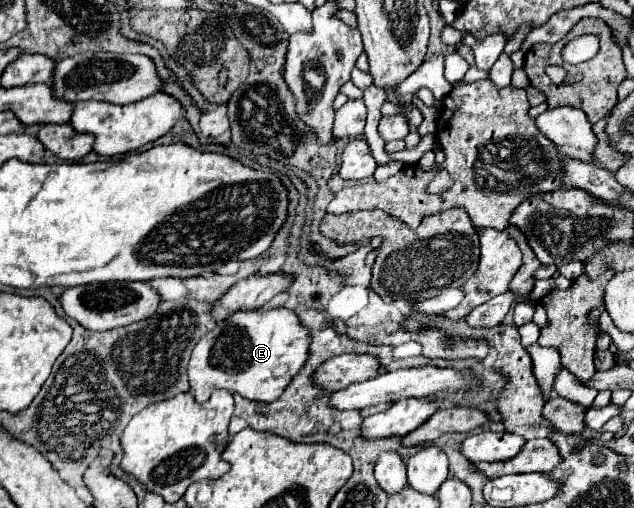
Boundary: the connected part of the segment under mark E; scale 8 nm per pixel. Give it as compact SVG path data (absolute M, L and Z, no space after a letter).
M237 310L207 332L193 348L187 366L191 382L189 392L197 398L197 402L205 402L217 388L239 392L247 400L273 402L305 366L307 356L309 330L301 326L301 320L293 310Z

